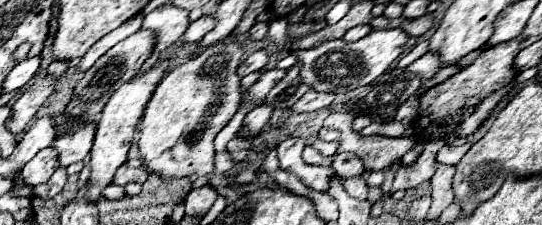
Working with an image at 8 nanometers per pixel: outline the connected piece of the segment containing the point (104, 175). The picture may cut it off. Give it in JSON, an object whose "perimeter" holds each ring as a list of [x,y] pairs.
{"perimeter":[[[159,61],[155,63],[153,67],[149,67],[147,71],[137,71],[133,79],[129,79],[129,83],[121,85],[113,95],[111,99],[107,101],[105,109],[101,111],[101,121],[97,123],[97,133],[95,133],[95,143],[93,143],[93,149],[91,149],[91,185],[89,185],[89,191],[87,191],[87,197],[93,199],[93,201],[99,201],[101,199],[101,191],[113,181],[113,175],[115,171],[125,163],[127,159],[127,151],[131,147],[131,141],[133,141],[133,133],[135,133],[135,127],[145,111],[145,105],[149,103],[157,83],[163,79],[165,71],[169,67],[169,61]]]}

